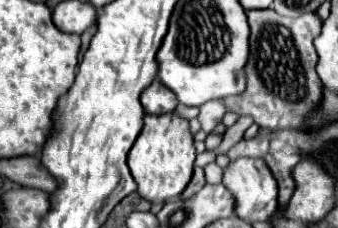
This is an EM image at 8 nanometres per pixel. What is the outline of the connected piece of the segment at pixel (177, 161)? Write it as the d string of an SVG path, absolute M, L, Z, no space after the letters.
M163 113L163 115L145 115L145 127L141 129L135 145L129 151L129 169L133 179L139 185L139 195L147 201L167 201L181 195L193 175L195 145L189 131L189 121L181 115Z

